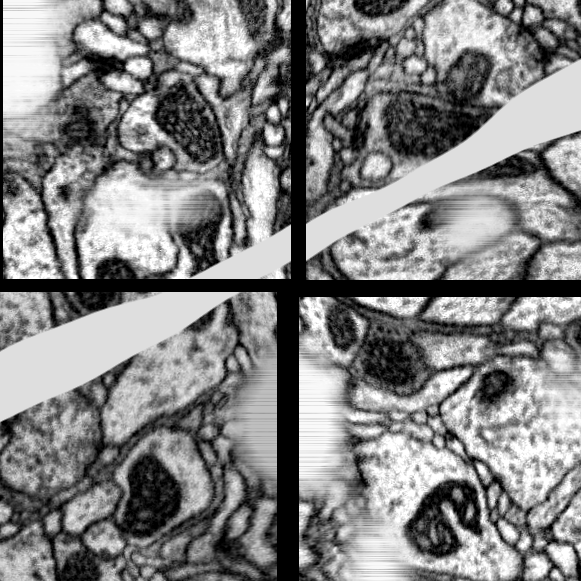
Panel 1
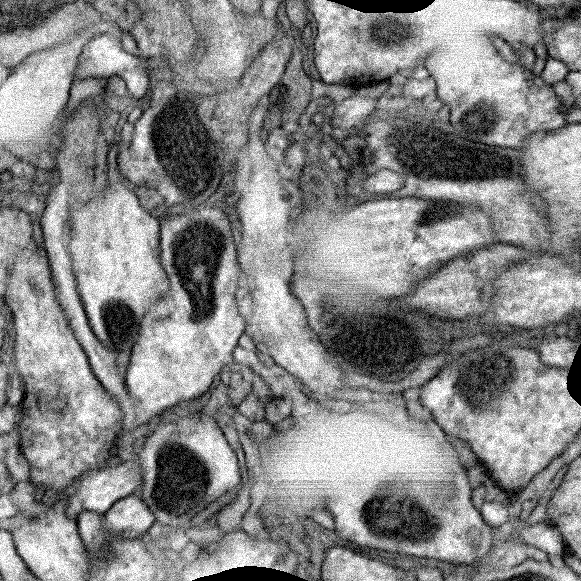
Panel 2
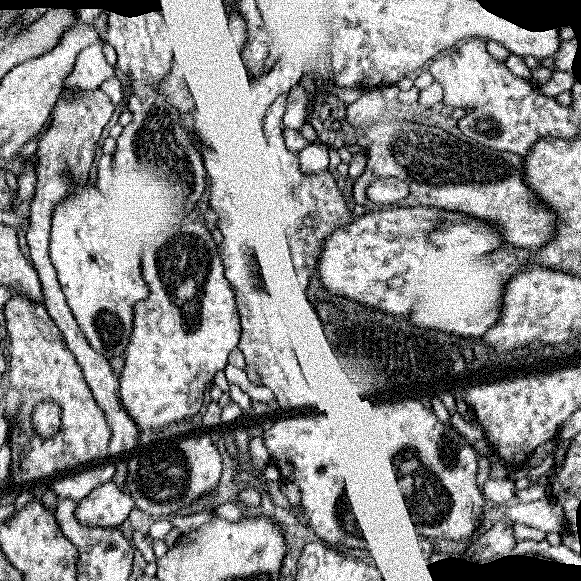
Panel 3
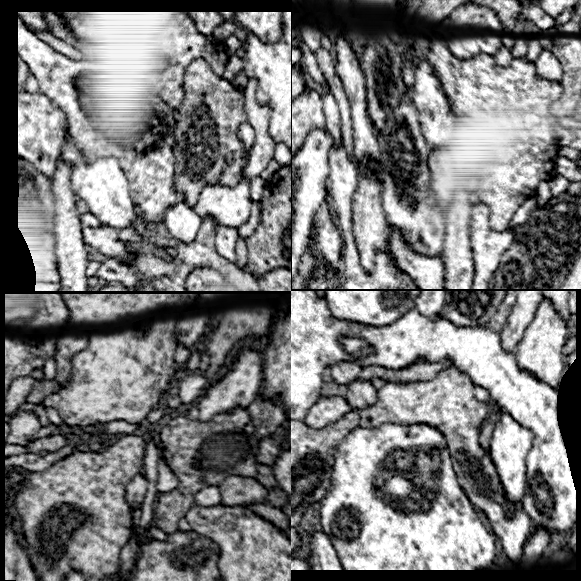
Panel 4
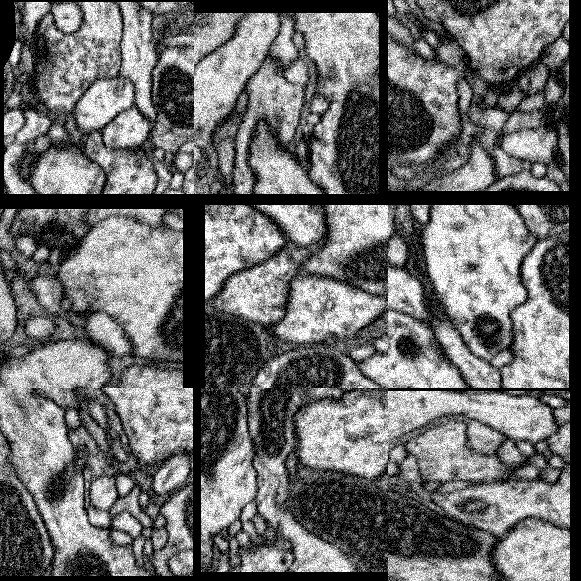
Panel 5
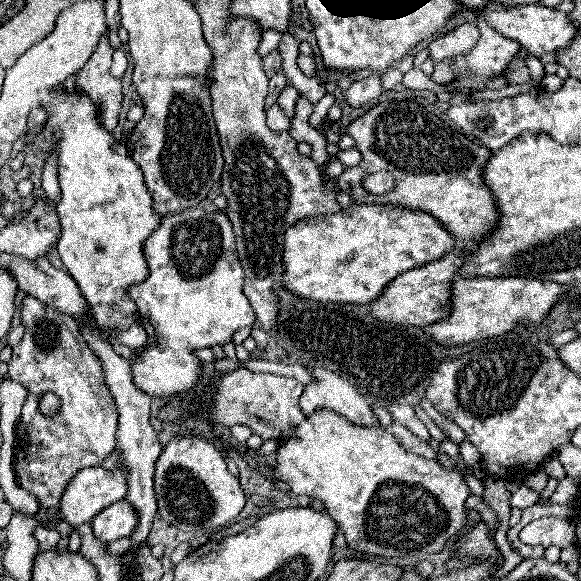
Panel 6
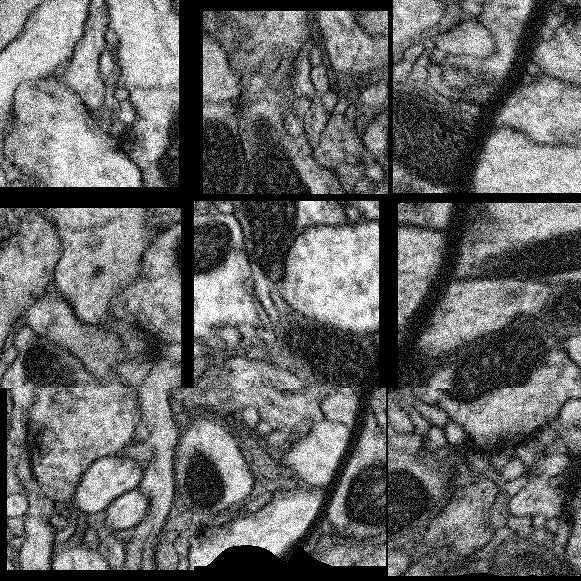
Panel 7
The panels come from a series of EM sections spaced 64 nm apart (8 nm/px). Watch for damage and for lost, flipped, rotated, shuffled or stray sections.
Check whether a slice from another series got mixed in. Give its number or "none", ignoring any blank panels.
4

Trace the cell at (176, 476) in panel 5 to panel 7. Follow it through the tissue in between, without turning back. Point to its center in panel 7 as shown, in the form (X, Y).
(370, 95)

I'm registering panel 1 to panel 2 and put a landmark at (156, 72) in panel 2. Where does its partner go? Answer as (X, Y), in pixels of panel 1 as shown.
(158, 56)

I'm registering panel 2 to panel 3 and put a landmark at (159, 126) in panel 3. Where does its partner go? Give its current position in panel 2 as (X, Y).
(181, 111)

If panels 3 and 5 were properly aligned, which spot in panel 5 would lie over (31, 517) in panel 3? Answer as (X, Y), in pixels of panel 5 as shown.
(62, 141)

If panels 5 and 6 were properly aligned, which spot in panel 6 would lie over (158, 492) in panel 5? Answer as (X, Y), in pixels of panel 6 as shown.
(347, 111)

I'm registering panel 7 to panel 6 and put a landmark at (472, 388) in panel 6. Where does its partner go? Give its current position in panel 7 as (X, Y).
(469, 384)

